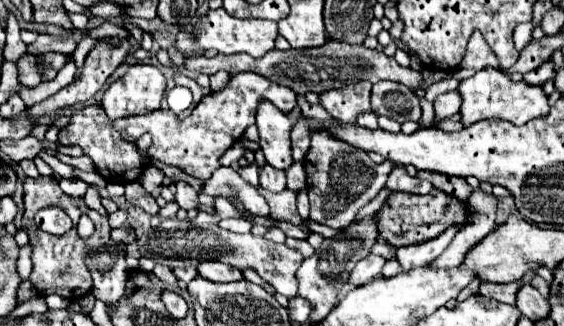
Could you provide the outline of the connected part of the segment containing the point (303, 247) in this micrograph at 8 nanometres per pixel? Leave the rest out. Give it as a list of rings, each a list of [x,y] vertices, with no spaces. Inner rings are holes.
[[[287,238],[285,240],[285,244],[289,246],[289,248],[293,248],[293,250],[299,250],[301,254],[303,254],[303,258],[309,258],[315,250],[309,246],[309,242],[307,240],[295,240],[295,238]]]

